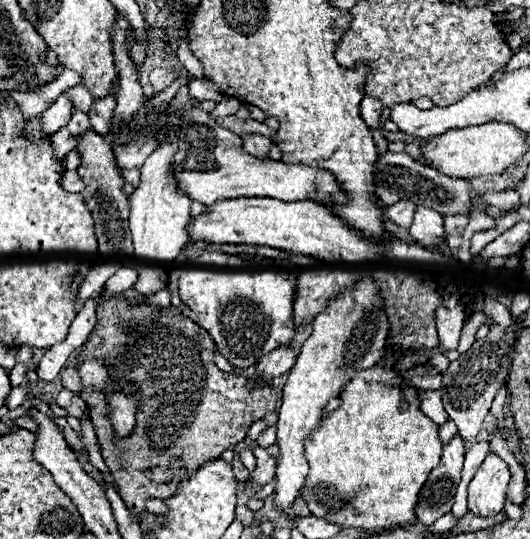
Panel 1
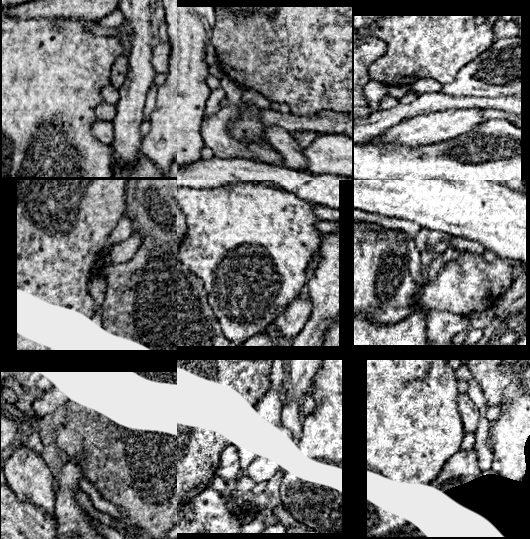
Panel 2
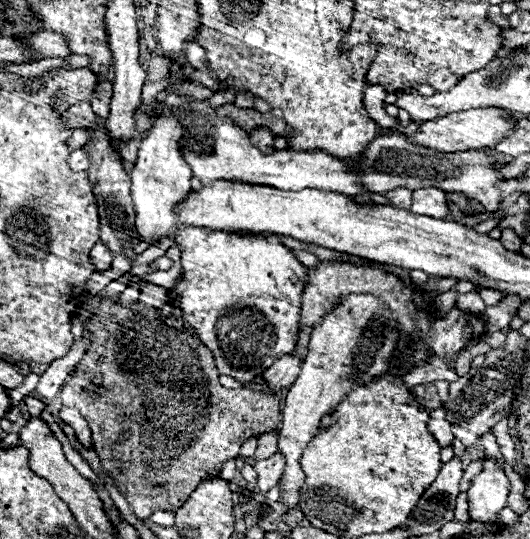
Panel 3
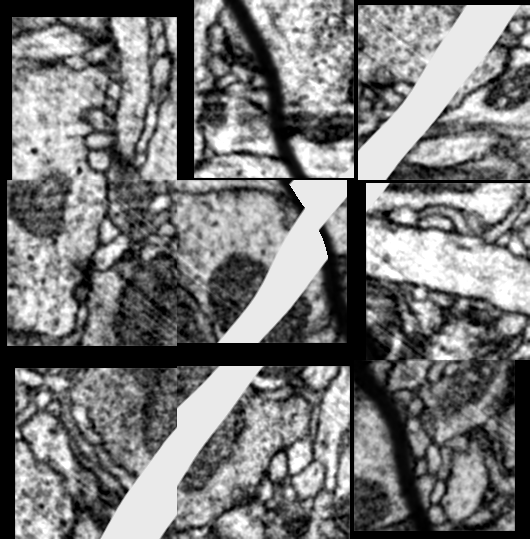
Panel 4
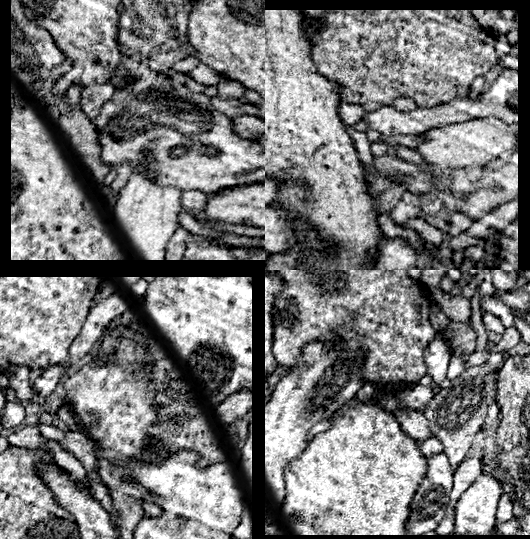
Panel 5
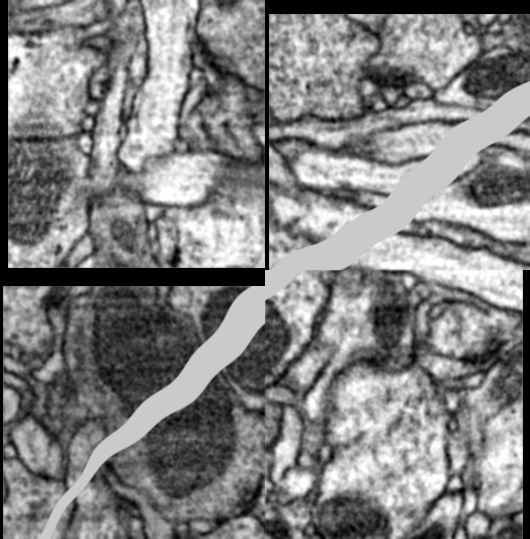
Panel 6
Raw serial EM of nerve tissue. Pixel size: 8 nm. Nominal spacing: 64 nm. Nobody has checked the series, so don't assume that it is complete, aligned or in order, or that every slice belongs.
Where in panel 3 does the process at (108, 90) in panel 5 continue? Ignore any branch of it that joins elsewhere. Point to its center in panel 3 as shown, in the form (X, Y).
(104, 92)

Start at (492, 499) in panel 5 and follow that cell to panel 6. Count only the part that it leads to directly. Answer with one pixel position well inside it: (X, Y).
(509, 459)

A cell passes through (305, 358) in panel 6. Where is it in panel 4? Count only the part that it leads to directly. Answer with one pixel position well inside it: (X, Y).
(318, 373)

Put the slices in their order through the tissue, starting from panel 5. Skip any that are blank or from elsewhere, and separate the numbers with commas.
5, 1, 3, 4, 2, 6

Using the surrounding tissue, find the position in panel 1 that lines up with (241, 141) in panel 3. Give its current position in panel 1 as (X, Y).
(241, 153)

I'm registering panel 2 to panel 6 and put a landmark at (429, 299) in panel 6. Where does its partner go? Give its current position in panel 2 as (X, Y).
(433, 246)

